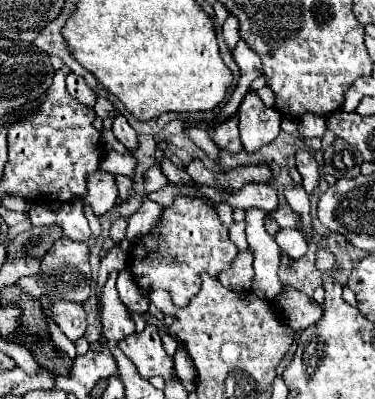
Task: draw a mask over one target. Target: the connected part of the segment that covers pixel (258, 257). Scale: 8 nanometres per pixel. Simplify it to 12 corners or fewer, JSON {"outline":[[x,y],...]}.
{"outline":[[245,210],[255,256],[251,292],[273,300],[281,288],[279,246],[265,230],[265,210]]}

